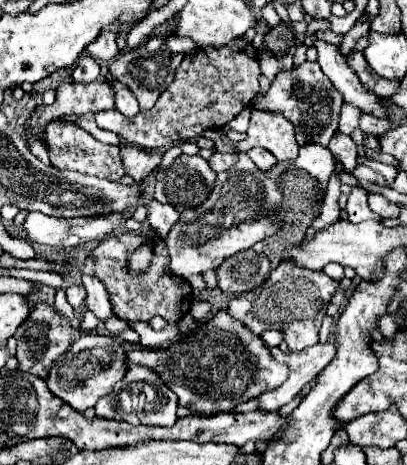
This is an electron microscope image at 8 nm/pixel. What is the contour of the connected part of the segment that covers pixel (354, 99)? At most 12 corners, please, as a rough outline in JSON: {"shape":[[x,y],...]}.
{"shape":[[318,41],[318,63],[344,103],[386,119],[388,105],[364,89],[336,45]]}

